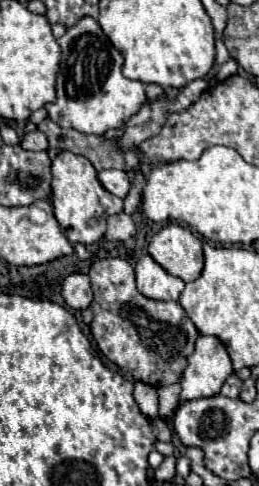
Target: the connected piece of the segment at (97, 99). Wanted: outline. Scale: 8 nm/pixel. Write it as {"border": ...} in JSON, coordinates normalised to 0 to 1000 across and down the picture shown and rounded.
{"border":[[[317,37],[301,53],[263,58],[224,91],[239,99],[239,123],[216,165],[216,210],[178,218],[201,251],[324,276],[402,276],[541,226],[564,206],[556,173],[471,152],[471,111],[440,103],[363,37]]]}

